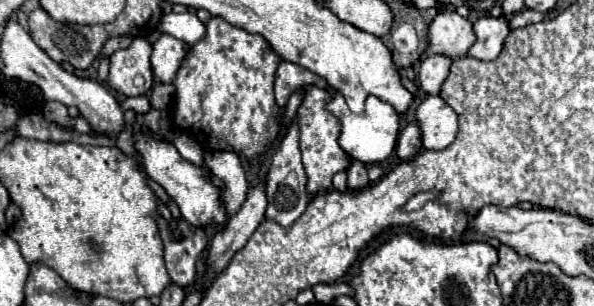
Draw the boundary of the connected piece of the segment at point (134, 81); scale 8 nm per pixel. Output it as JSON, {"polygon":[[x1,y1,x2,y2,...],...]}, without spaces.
{"polygon":[[136,38,128,48,114,52,110,56,108,86,128,98,146,94,154,82,150,54,152,46,144,38]]}

